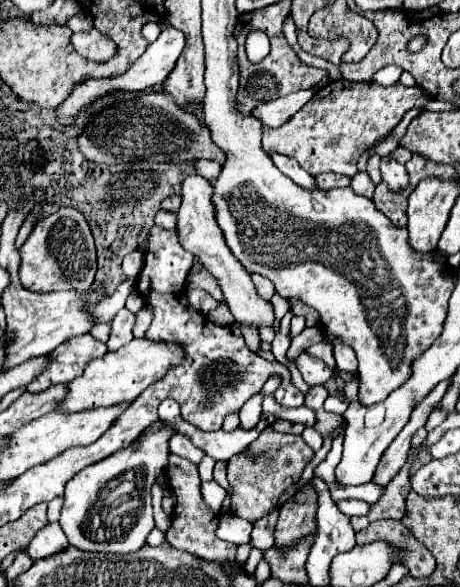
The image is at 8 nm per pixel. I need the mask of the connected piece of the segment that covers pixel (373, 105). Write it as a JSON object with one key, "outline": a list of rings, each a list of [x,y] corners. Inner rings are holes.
{"outline":[[[329,81],[329,85],[319,89],[311,101],[307,101],[281,127],[271,129],[263,125],[263,147],[267,153],[277,151],[295,157],[311,175],[333,171],[353,177],[357,173],[359,157],[375,143],[375,139],[389,133],[411,107],[425,107],[429,99],[431,97],[421,87],[405,87],[401,83],[383,87],[373,81]]]}

